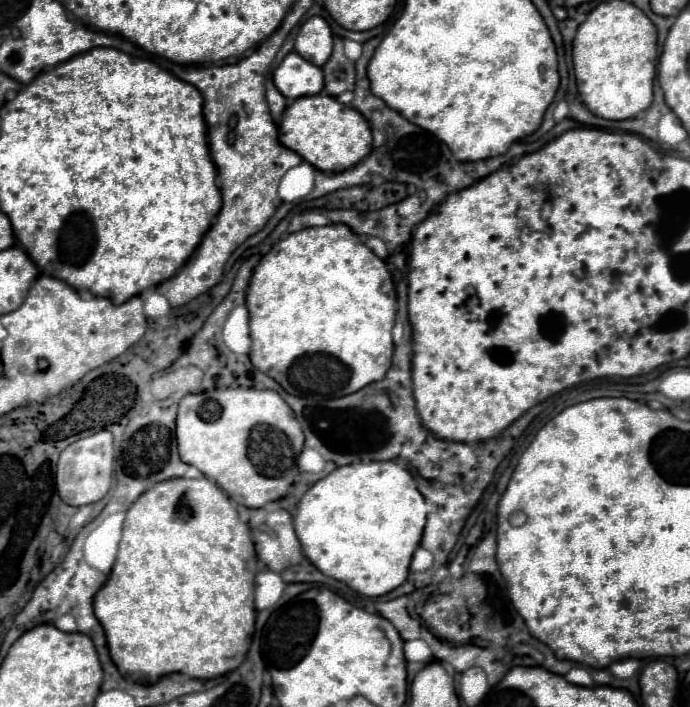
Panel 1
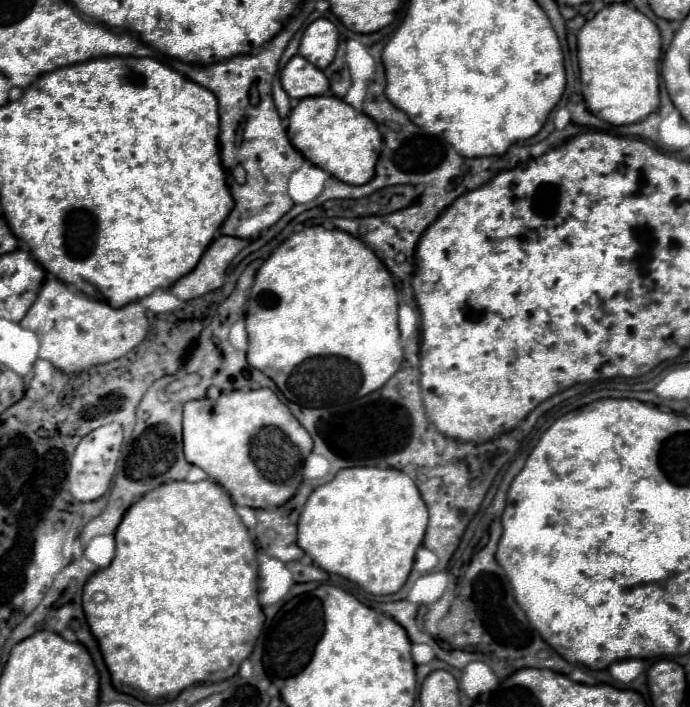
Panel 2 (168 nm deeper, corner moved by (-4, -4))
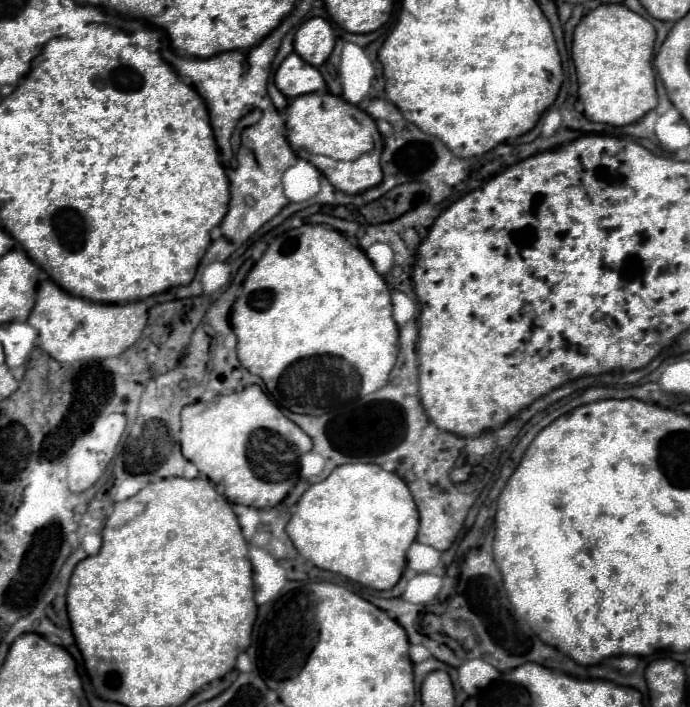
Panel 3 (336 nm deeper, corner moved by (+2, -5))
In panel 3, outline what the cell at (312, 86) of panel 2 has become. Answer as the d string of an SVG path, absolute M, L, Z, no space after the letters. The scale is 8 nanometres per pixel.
M290 53L282 61L282 65L276 71L274 81L276 81L276 87L288 99L294 99L294 97L304 95L304 93L322 91L326 87L320 71L316 67L310 67L304 59L300 59L294 53Z

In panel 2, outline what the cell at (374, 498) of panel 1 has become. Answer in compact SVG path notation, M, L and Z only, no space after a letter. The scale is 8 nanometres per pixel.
M356 466L340 470L332 482L318 486L308 496L298 520L298 546L322 570L344 576L360 584L370 594L384 596L394 594L404 586L414 564L416 548L422 544L426 524L428 524L426 504L422 502L416 482L412 478L394 468Z

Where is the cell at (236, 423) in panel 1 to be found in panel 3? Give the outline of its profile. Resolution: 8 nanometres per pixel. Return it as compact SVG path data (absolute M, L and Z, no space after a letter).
M250 385L240 393L220 395L214 403L192 403L182 409L182 441L184 457L198 467L212 483L224 487L224 495L232 503L250 505L264 509L268 505L278 505L286 495L290 481L298 473L298 457L312 449L312 439L268 399L268 395L258 385Z

